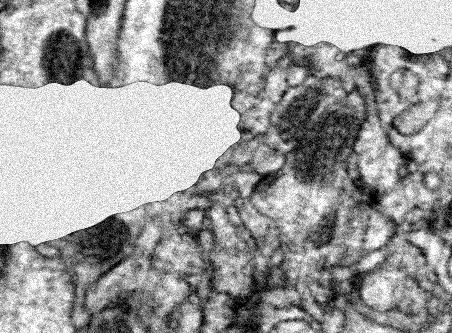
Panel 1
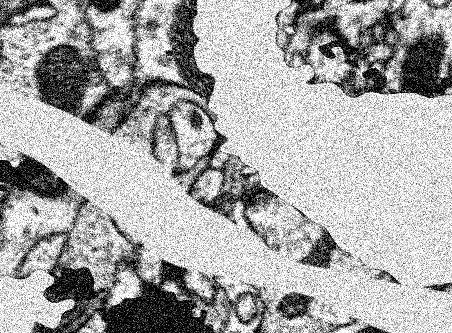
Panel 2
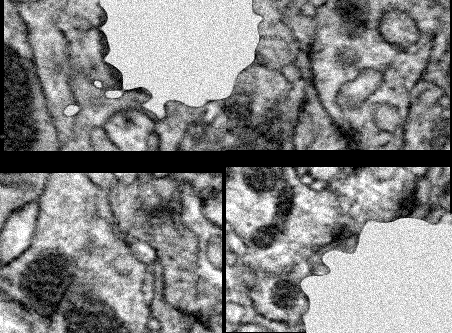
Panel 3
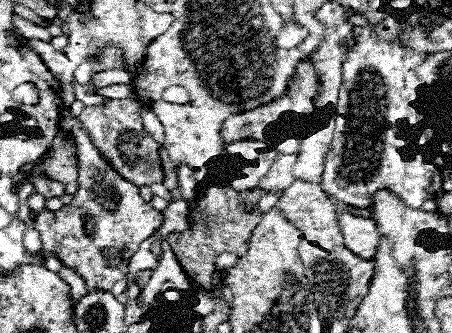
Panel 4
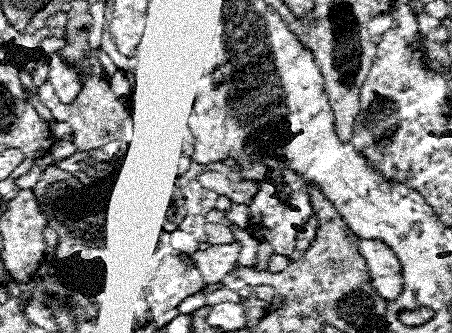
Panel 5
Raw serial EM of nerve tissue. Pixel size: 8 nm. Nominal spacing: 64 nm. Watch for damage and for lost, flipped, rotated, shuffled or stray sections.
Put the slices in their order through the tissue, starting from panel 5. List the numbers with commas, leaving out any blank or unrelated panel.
5, 1, 2, 3, 4

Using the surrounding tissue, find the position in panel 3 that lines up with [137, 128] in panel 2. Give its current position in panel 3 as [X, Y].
[78, 146]

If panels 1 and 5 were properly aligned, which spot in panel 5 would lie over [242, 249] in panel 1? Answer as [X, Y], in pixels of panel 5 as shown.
[211, 326]

